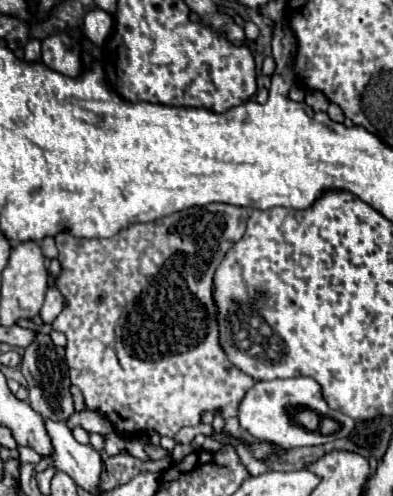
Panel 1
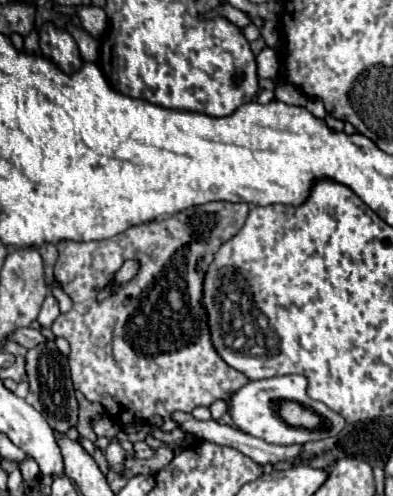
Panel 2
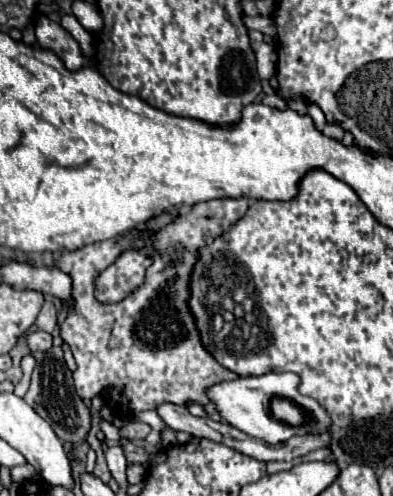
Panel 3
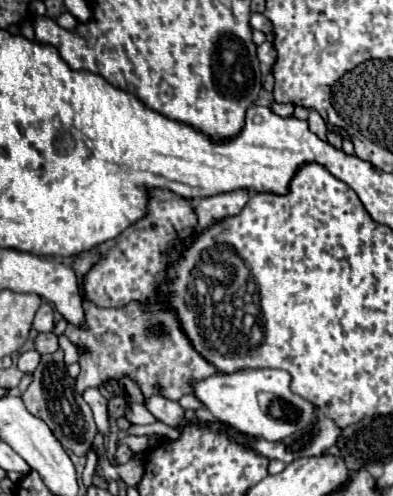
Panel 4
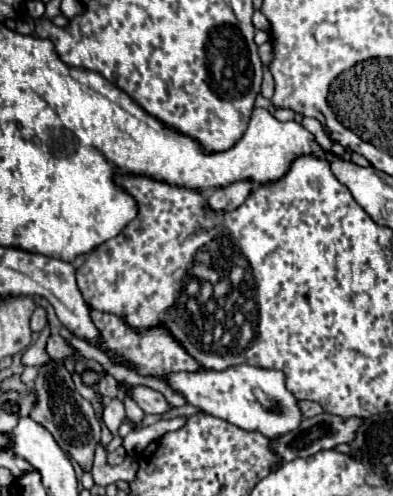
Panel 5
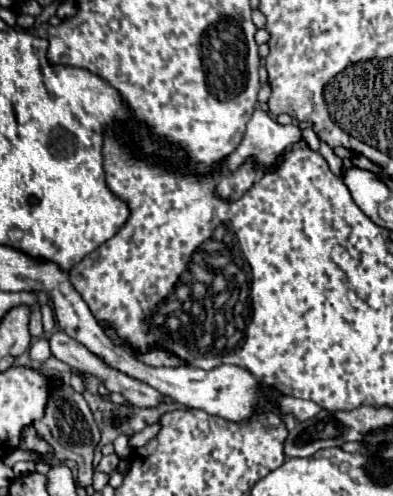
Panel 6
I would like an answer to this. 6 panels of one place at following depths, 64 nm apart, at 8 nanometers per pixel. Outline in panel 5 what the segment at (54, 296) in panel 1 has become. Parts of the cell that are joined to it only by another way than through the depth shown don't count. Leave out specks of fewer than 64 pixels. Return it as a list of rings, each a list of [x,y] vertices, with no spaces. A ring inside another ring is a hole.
[[[38,306],[38,308],[34,310],[34,314],[32,314],[32,322],[30,322],[30,326],[32,326],[32,330],[34,330],[34,332],[42,332],[42,330],[46,328],[46,324],[48,324],[46,308]]]

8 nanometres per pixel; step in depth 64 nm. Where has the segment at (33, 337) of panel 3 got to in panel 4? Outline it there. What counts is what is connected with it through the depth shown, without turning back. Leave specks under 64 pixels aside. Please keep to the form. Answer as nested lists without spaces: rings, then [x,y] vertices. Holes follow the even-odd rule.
[[[38,334],[34,338],[34,350],[40,354],[52,354],[58,348],[58,338],[54,334]]]

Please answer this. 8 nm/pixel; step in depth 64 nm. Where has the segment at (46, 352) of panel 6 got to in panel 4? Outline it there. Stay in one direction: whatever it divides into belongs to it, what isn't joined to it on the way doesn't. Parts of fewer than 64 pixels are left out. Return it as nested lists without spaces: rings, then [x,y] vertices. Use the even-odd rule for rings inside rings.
[[[28,350],[28,352],[24,352],[24,354],[20,356],[18,368],[20,368],[24,374],[32,374],[34,368],[38,366],[38,362],[40,362],[40,354],[38,354],[36,350]]]

